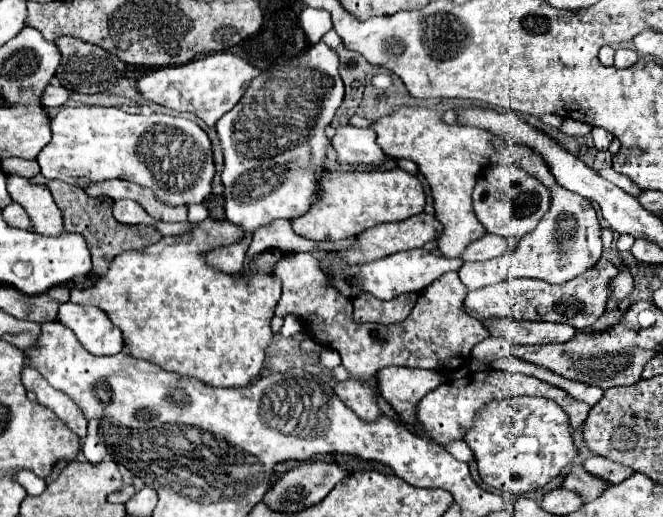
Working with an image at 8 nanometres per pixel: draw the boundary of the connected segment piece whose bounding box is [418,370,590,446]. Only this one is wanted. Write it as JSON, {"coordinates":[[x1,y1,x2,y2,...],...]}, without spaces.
{"coordinates":[[482,370,482,372,472,372,460,380,450,380,428,392,422,402,418,404,418,422,424,428,426,436,432,438,438,444,448,444,452,440,462,440,470,426,474,426,476,412,486,406,490,400,502,400,502,398,514,398,514,396,546,396,562,406,562,410,568,414,570,428,578,428,584,424,590,406,578,400,572,400,564,390,550,386,534,376,526,374,514,374,506,370]]}

